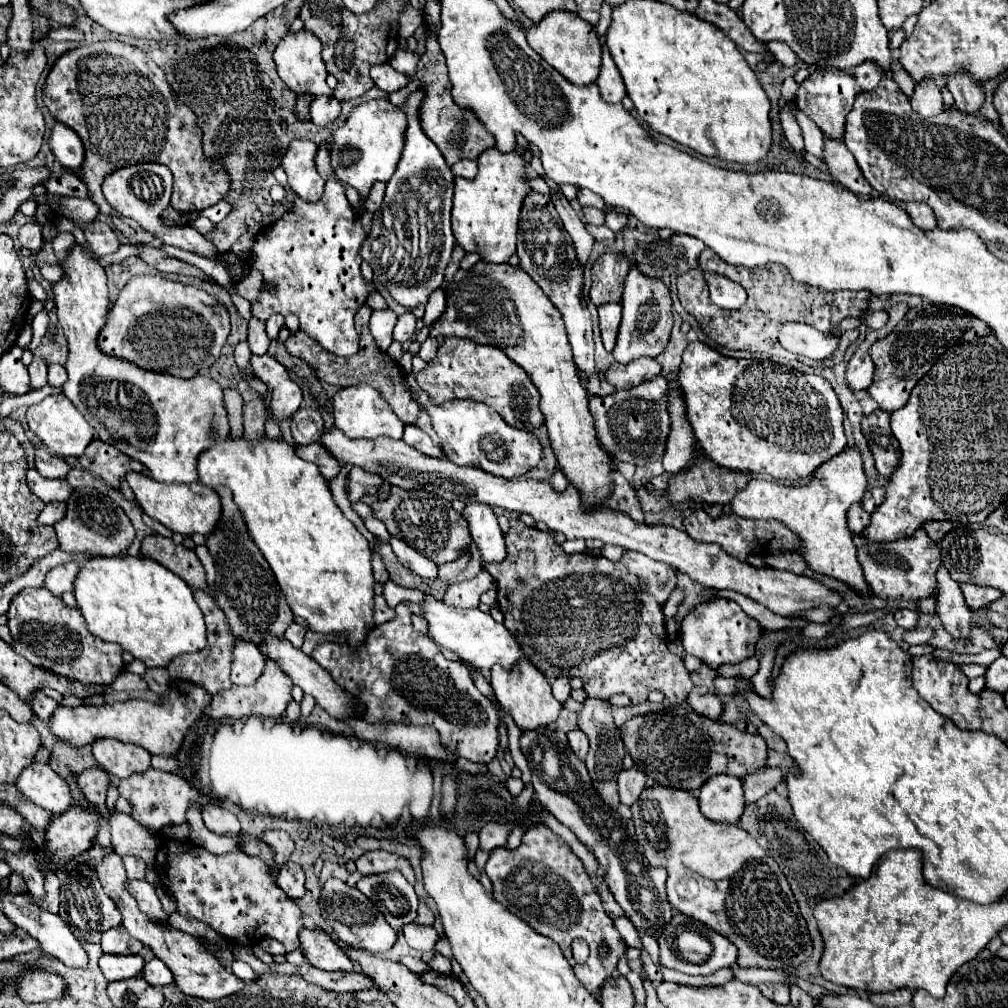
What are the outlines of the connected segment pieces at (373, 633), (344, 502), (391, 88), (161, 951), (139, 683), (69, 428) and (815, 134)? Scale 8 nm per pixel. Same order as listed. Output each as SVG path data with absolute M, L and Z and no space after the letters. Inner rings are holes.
M398 604L396 618L370 630L358 652L350 652L344 644L322 642L314 648L312 658L330 672L336 684L350 690L366 704L364 720L434 726L448 750L472 762L488 764L500 746L500 720L494 704L476 690L464 664L446 660L434 640L412 628L410 614L406 604ZM376 680L392 684L384 698L372 694L372 684Z
M350 464L344 465L337 477L329 481L330 489L335 502L342 510L343 514L354 523L359 532L368 540L370 547L373 547L376 542L375 536L366 530L361 517L353 510L345 493L345 481L352 467L353 466L350 466Z
M374 64L370 68L370 76L372 76L374 84L384 92L396 92L410 82L408 76L396 72L390 64Z
M108 854L98 866L96 866L96 872L98 872L98 878L102 882L102 888L104 892L116 902L120 914L122 914L122 926L134 936L138 938L144 946L152 948L154 956L160 958L174 974L174 982L178 986L178 990L182 994L188 994L188 996L196 996L196 998L204 998L204 1000L220 1000L220 998L226 998L230 994L236 994L240 992L246 984L232 976L232 972L228 972L226 968L220 966L220 962L208 954L198 942L194 936L182 932L182 930L176 930L176 928L156 928L156 924L152 924L152 920L148 920L148 916L144 916L144 912L140 912L136 900L130 898L130 894L124 890L124 866L122 866L122 858L116 856L116 854Z
M122 672L122 674L116 678L116 682L112 684L112 688L114 688L114 690L126 690L126 692L130 692L130 690L148 690L148 684L144 684L142 676L138 676L138 674Z
M62 394L46 396L40 404L30 406L26 412L26 422L30 430L44 442L44 446L56 456L82 456L94 436L92 426L84 420L84 416L80 416L80 412L76 412L76 406L72 406L72 402Z
M790 100L788 102L792 108L794 108L794 114L796 114L796 118L798 118L798 124L800 124L800 128L802 128L802 132L804 132L804 150L808 152L808 154L812 154L812 156L816 156L818 160L822 160L822 150L824 150L824 134L820 132L820 128L804 114L804 112L800 112L798 108L796 108L796 104L794 104L794 100Z

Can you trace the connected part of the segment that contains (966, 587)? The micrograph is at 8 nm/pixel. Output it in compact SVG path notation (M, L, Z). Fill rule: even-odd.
M962 584L962 592L970 610L984 608L1002 596L1002 592L996 592L996 588L980 588L974 584Z

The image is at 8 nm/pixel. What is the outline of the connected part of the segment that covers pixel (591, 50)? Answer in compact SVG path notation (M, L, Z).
M552 12L552 16L544 16L540 24L532 24L526 30L526 40L528 44L556 70L564 74L572 84L586 86L592 84L598 78L600 72L600 56L602 56L602 46L596 36L594 26L584 22L572 12Z

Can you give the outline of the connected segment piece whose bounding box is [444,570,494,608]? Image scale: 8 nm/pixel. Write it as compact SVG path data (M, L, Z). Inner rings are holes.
M482 570L470 580L450 584L448 592L444 596L444 602L448 602L450 606L472 608L472 606L480 604L480 596L488 590L494 590L494 580L486 570Z

